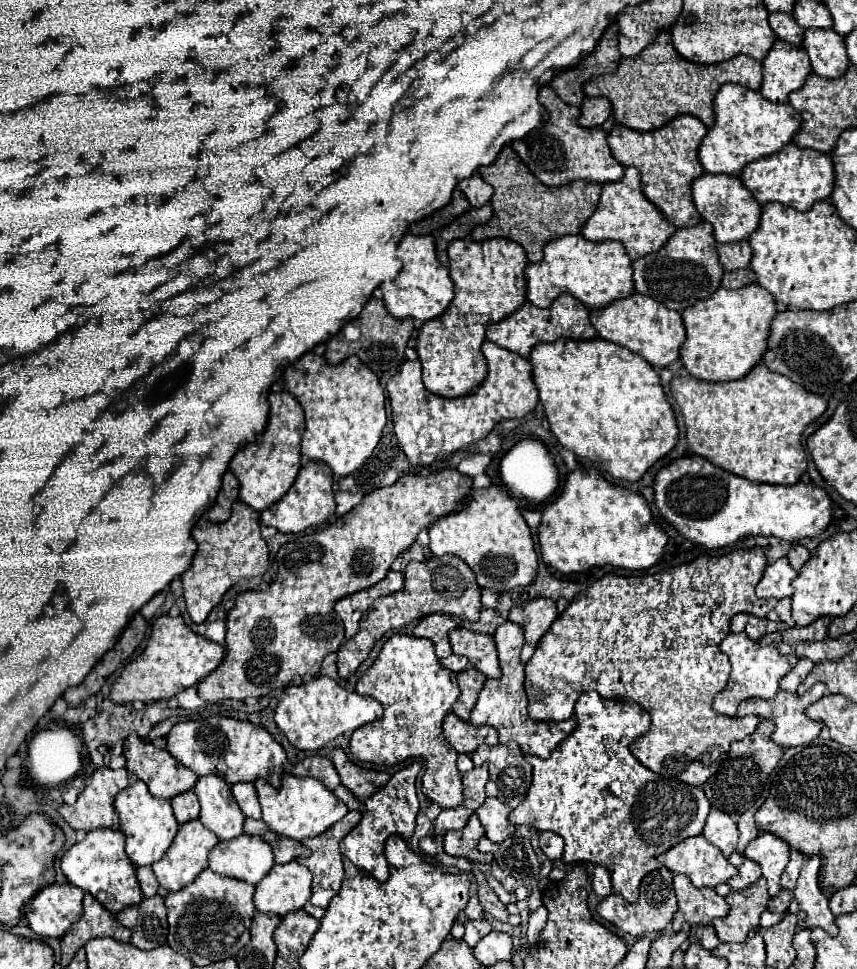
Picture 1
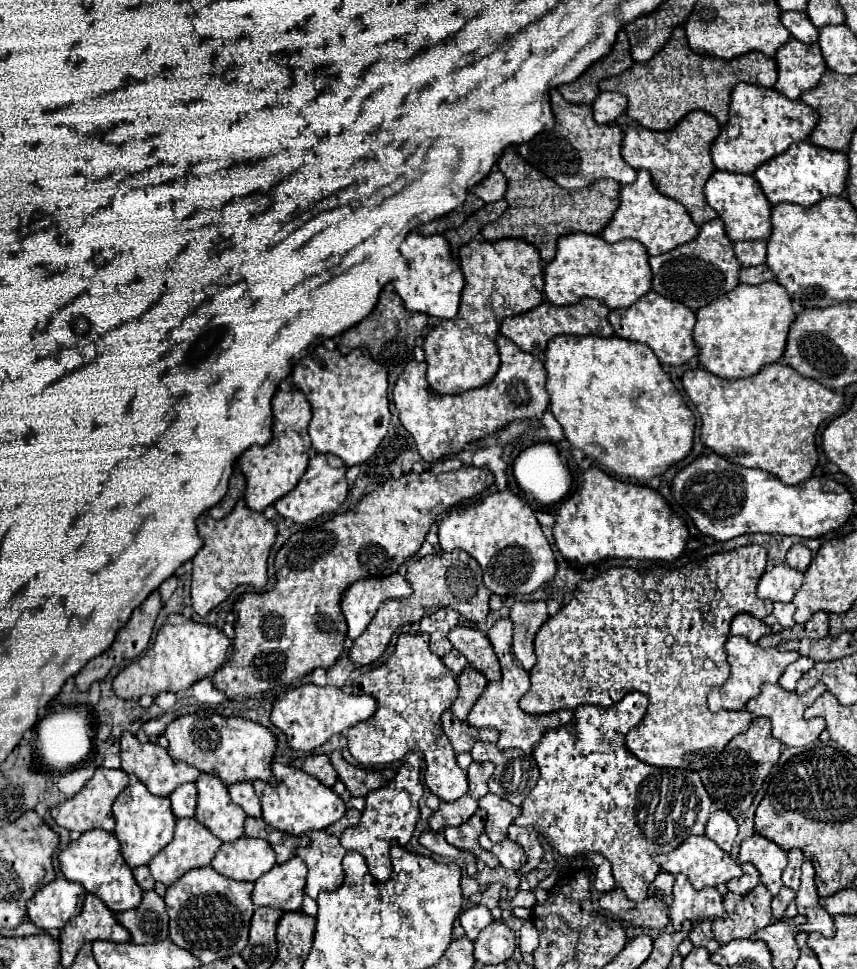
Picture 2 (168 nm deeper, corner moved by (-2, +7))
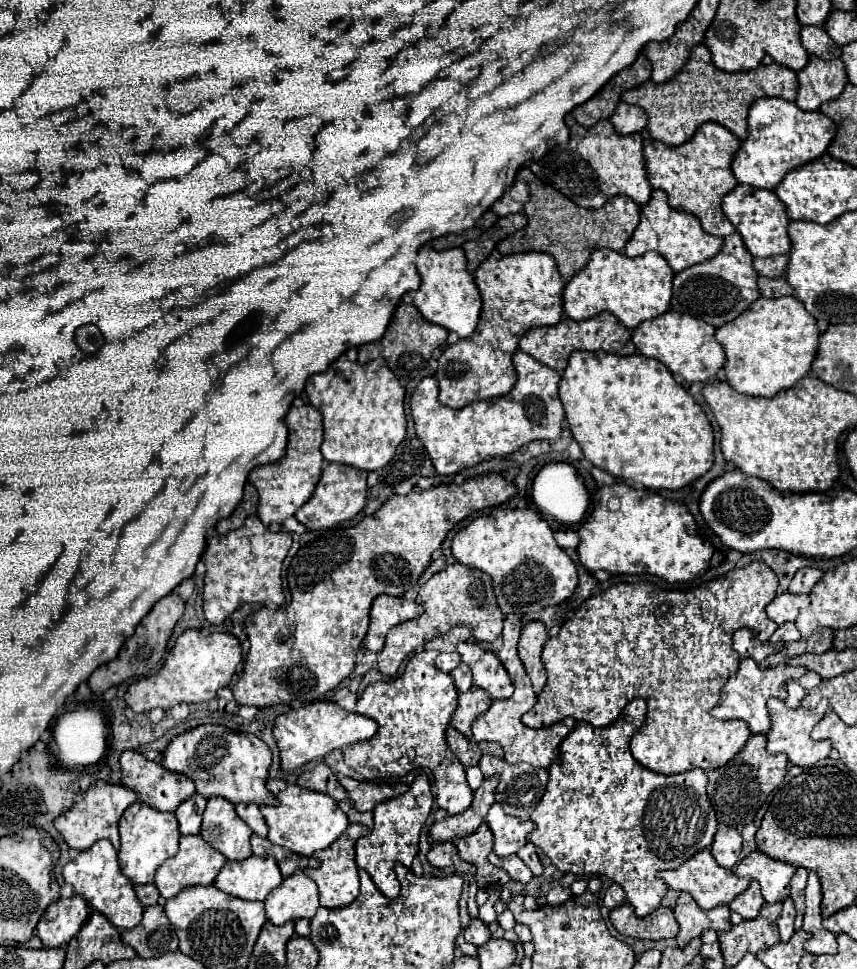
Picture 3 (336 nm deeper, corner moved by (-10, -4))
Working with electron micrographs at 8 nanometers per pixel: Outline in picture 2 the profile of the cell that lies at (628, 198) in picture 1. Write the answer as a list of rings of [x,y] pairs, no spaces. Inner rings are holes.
[[[638,170],[636,182],[620,188],[618,200],[620,200],[620,204],[618,204],[612,220],[600,232],[600,236],[606,242],[620,242],[624,238],[634,238],[646,246],[648,256],[658,256],[658,254],[670,252],[672,248],[676,248],[680,244],[690,242],[692,238],[696,238],[696,234],[700,230],[692,222],[692,218],[688,216],[688,212],[684,210],[684,206],[680,202],[676,202],[668,196],[662,196],[654,188],[648,170]]]

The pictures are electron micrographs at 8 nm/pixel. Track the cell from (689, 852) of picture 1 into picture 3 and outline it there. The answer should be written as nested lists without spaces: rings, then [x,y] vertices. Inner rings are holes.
[[[704,849],[700,853],[696,853],[694,857],[690,857],[686,863],[682,863],[678,869],[674,871],[662,871],[660,879],[676,891],[688,891],[692,895],[692,899],[700,905],[700,909],[712,909],[716,905],[728,905],[734,897],[738,897],[752,879],[748,877],[738,877],[736,873],[732,873],[730,869],[724,869],[716,863],[716,859],[712,857],[710,849]]]

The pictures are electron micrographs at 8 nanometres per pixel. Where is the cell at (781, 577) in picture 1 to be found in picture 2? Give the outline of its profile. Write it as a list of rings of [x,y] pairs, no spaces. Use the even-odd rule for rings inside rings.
[[[778,564],[762,574],[758,582],[758,596],[778,602],[790,602],[794,592],[802,586],[802,572],[796,572],[788,564]]]

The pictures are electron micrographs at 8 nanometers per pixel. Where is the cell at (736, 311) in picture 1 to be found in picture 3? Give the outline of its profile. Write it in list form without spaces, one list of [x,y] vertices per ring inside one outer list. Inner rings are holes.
[[[760,297],[740,317],[716,329],[716,339],[726,351],[726,381],[738,393],[774,397],[778,391],[794,387],[810,373],[810,365],[818,351],[820,331],[816,319],[808,315],[796,297]]]

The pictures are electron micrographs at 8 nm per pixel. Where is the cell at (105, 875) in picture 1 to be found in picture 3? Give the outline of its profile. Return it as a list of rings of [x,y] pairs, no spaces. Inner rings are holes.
[[[100,839],[90,849],[78,853],[76,859],[66,863],[66,867],[62,869],[62,875],[64,875],[64,881],[70,883],[78,895],[86,897],[86,901],[96,911],[106,915],[106,919],[114,927],[132,929],[142,921],[142,905],[140,905],[140,901],[134,893],[134,885],[130,883],[128,877],[124,877],[120,873],[118,853],[116,853],[116,849],[112,847],[112,843],[108,839]]]

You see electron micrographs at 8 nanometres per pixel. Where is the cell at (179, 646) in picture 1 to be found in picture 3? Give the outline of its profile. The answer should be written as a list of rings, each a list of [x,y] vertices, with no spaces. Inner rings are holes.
[[[198,629],[184,631],[172,653],[168,655],[162,671],[132,683],[126,691],[126,703],[134,713],[148,713],[154,707],[164,711],[178,703],[204,703],[214,699],[216,691],[226,687],[242,661],[240,641],[232,633],[200,633]]]

